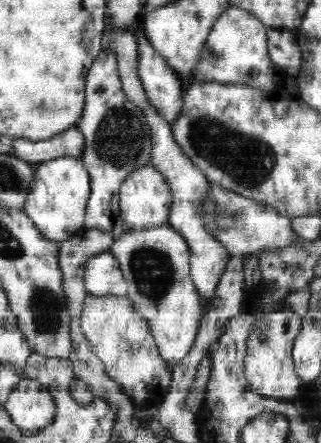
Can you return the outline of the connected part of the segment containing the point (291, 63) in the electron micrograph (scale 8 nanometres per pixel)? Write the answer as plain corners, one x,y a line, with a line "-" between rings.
267,27
268,53
278,69
286,71
291,78
300,71
302,52
296,35
282,28

